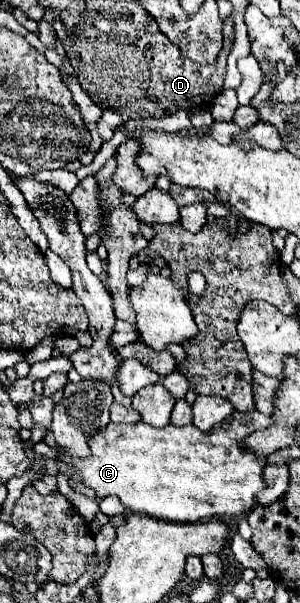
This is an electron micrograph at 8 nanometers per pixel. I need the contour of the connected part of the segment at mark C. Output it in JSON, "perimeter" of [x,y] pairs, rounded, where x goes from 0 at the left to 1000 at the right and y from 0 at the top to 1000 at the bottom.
{"perimeter":[[[867,683],[760,690],[760,697],[720,703],[720,710],[707,710],[700,716],[667,716],[653,706],[560,703],[547,710],[513,710],[480,700],[433,703],[433,706],[367,700],[333,720],[293,730],[307,756],[253,763],[220,756],[193,743],[193,760],[207,766],[233,766],[260,779],[273,799],[300,806],[327,826],[387,819],[433,849],[460,849],[460,852],[487,852],[487,856],[567,862],[567,866],[667,866],[667,862],[747,856],[747,852],[800,856],[833,849],[860,836],[853,823],[887,809],[887,796],[880,796],[887,756],[860,756],[833,743],[813,743],[813,730],[847,713],[893,710],[900,703],[907,697],[873,690]]]}

